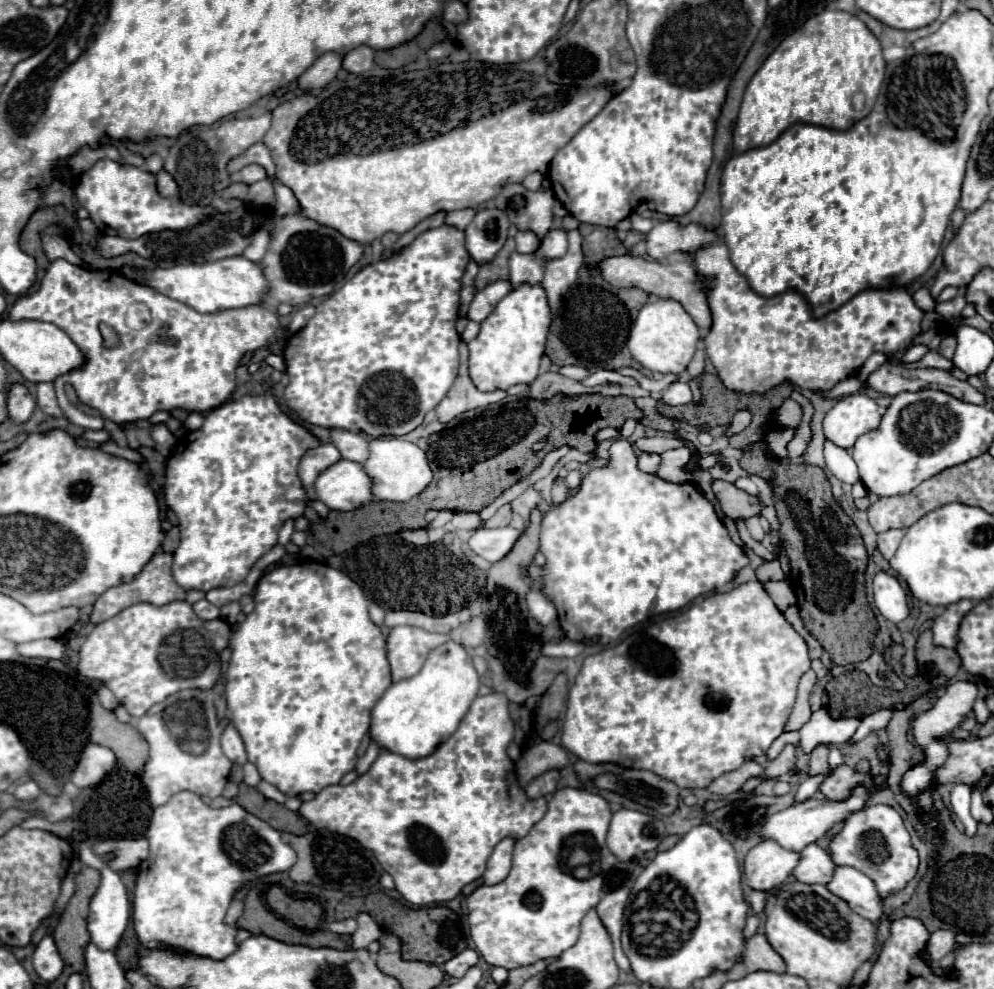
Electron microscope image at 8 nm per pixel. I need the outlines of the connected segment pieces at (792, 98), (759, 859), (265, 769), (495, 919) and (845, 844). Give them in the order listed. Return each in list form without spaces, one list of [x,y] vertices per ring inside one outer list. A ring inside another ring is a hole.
[[[823,10],[789,34],[747,84],[733,132],[733,148],[745,152],[771,144],[793,122],[847,130],[865,118],[879,94],[885,60],[881,42],[857,16]]]
[[[763,840],[753,850],[749,850],[743,874],[745,882],[755,890],[771,890],[785,884],[793,872],[793,866],[801,860],[801,854],[795,850],[785,850],[777,842]]]
[[[295,564],[295,566],[281,566],[271,572],[267,572],[259,584],[257,592],[253,596],[255,600],[255,610],[247,614],[245,622],[239,624],[239,628],[233,632],[229,640],[231,648],[231,660],[229,660],[229,670],[227,670],[227,684],[225,684],[225,698],[227,698],[227,708],[231,712],[233,726],[239,730],[245,750],[249,756],[249,762],[257,766],[261,778],[273,786],[277,786],[283,794],[287,796],[297,796],[301,792],[321,792],[323,788],[331,784],[339,784],[341,778],[351,772],[357,764],[357,748],[369,730],[371,722],[371,710],[375,702],[383,696],[383,692],[391,686],[391,674],[389,674],[389,662],[385,656],[385,640],[381,630],[371,622],[369,612],[367,612],[367,598],[363,590],[341,570],[329,568],[325,564]]]
[[[561,788],[551,800],[545,816],[529,830],[527,836],[515,842],[513,850],[513,868],[505,882],[497,886],[479,886],[467,898],[469,908],[469,926],[471,938],[477,952],[489,966],[501,966],[507,970],[515,970],[519,966],[529,966],[539,960],[557,958],[561,952],[569,950],[581,930],[581,918],[589,908],[597,906],[601,900],[603,888],[603,872],[609,872],[617,862],[605,844],[605,836],[609,830],[611,810],[609,804],[595,792],[581,788]]]
[[[883,804],[867,806],[865,810],[851,814],[831,842],[831,856],[837,864],[851,866],[867,874],[877,884],[877,890],[883,898],[903,888],[915,876],[919,864],[917,852],[911,846],[911,836],[899,812]]]

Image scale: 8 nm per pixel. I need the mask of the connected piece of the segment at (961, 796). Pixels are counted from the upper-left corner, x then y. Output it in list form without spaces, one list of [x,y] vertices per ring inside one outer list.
[[[957,784],[951,792],[951,808],[957,814],[957,818],[965,824],[965,834],[973,836],[977,832],[977,822],[973,820],[969,806],[971,806],[971,786],[969,784]]]

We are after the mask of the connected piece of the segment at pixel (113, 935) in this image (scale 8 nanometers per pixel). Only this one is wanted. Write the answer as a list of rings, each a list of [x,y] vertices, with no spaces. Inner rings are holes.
[[[86,839],[81,841],[79,845],[79,859],[84,865],[98,870],[101,878],[99,888],[97,888],[97,892],[91,898],[87,928],[89,928],[89,934],[91,934],[91,942],[95,942],[101,950],[113,950],[119,944],[119,940],[121,940],[121,936],[123,936],[123,932],[125,932],[125,928],[129,924],[131,904],[129,904],[127,888],[121,882],[119,874],[115,874],[113,870],[109,870],[109,867],[92,852],[93,844],[93,841]]]

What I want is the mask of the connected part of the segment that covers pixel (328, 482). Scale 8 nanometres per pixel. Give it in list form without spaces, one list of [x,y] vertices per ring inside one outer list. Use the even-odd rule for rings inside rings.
[[[339,460],[329,466],[315,482],[317,498],[331,510],[351,512],[373,500],[373,482],[363,466],[351,460]]]

